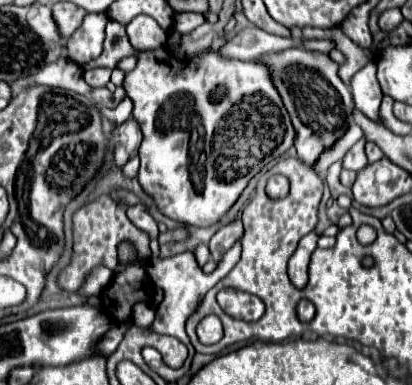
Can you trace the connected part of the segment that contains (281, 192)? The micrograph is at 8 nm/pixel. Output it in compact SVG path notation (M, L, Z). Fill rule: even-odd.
M272 176L268 180L266 192L268 192L270 198L282 198L282 196L286 196L286 192L288 192L288 180L284 176Z

